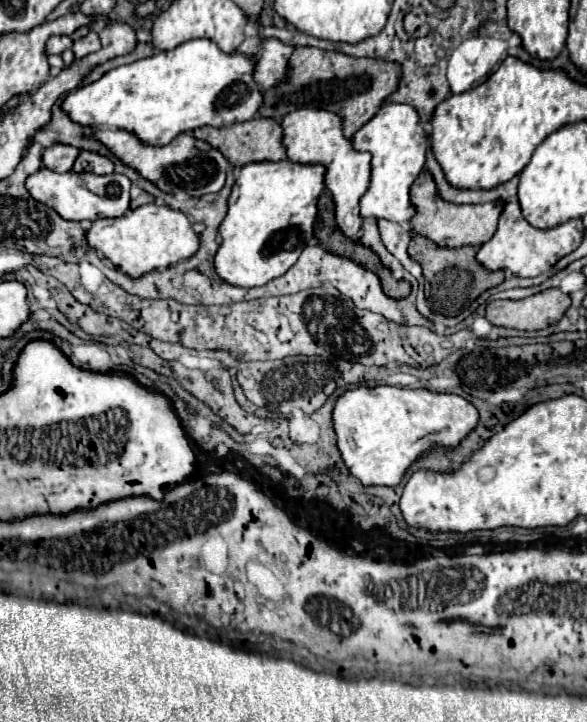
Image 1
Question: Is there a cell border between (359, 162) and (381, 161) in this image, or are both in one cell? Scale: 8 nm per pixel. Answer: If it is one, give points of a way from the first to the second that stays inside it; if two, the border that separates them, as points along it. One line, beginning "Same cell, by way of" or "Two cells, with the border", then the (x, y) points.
Two cells, with the border (351, 140), (352, 147), (357, 152), (368, 152), (372, 156), (368, 190), (365, 190), (364, 195), (360, 199), (360, 217), (363, 219)

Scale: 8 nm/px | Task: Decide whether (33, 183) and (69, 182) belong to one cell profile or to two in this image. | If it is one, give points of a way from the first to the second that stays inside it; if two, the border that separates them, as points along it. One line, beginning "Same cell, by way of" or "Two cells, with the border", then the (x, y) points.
Same cell, by way of (52, 188)

